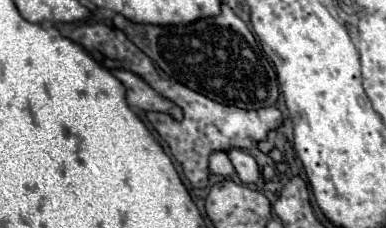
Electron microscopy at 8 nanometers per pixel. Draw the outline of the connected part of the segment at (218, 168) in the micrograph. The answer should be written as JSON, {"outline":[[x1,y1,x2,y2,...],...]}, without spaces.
{"outline":[[215,151,211,157,209,157,209,173,211,175,233,175,235,169,231,165,231,161,227,159,227,155,223,151]]}

